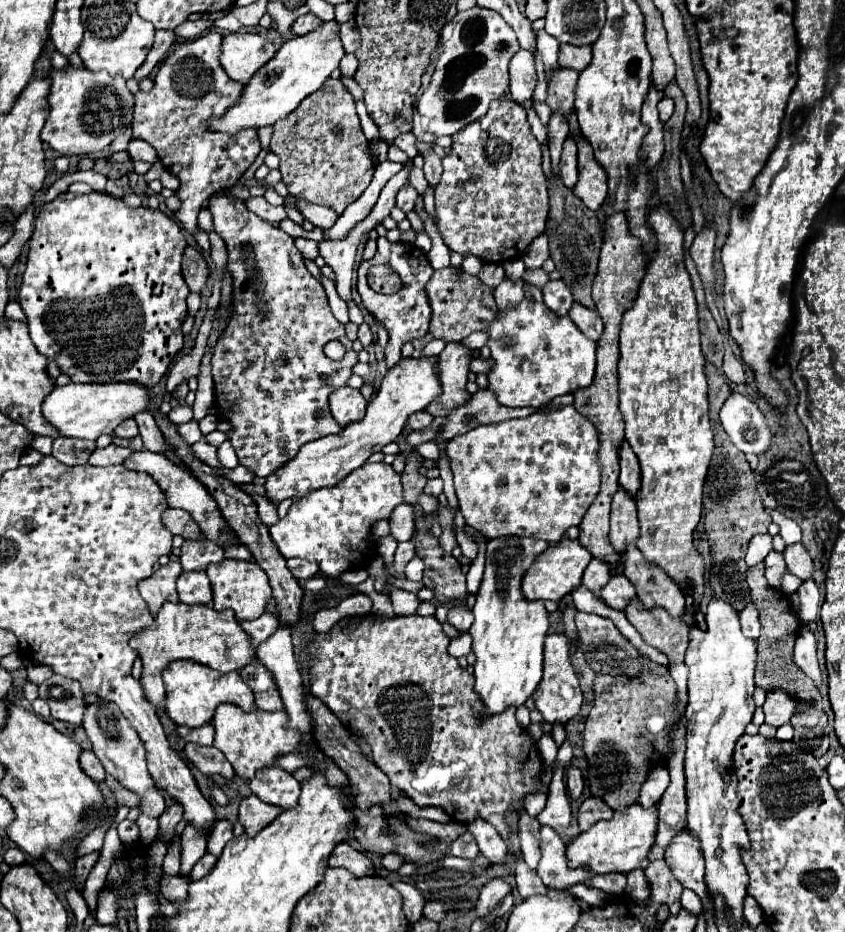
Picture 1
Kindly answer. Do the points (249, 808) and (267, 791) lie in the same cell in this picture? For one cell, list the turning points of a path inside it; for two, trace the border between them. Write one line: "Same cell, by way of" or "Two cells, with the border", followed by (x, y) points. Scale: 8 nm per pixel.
Two cells, with the border (249, 793), (258, 796), (261, 800), (263, 800), (263, 802), (266, 802), (267, 804), (272, 804), (278, 806), (279, 808), (282, 808), (284, 811)

